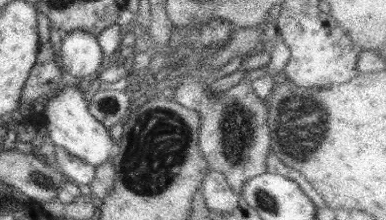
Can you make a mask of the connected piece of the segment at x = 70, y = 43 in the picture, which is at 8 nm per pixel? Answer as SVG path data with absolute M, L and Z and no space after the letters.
M80 30L63 33L59 55L67 73L73 77L94 74L99 66L107 64L97 38Z

